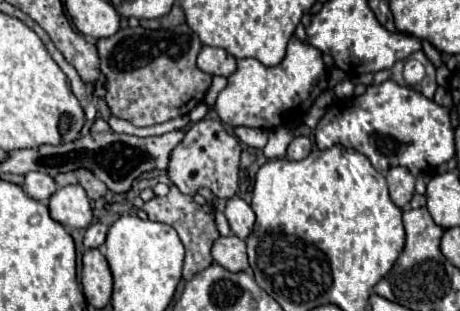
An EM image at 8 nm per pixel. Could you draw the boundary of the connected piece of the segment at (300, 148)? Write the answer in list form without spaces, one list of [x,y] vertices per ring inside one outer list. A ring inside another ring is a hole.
[[[297,136],[297,138],[293,138],[293,142],[287,148],[287,158],[289,160],[307,158],[309,152],[311,152],[311,148],[313,148],[313,144],[311,144],[311,140],[307,136]]]

